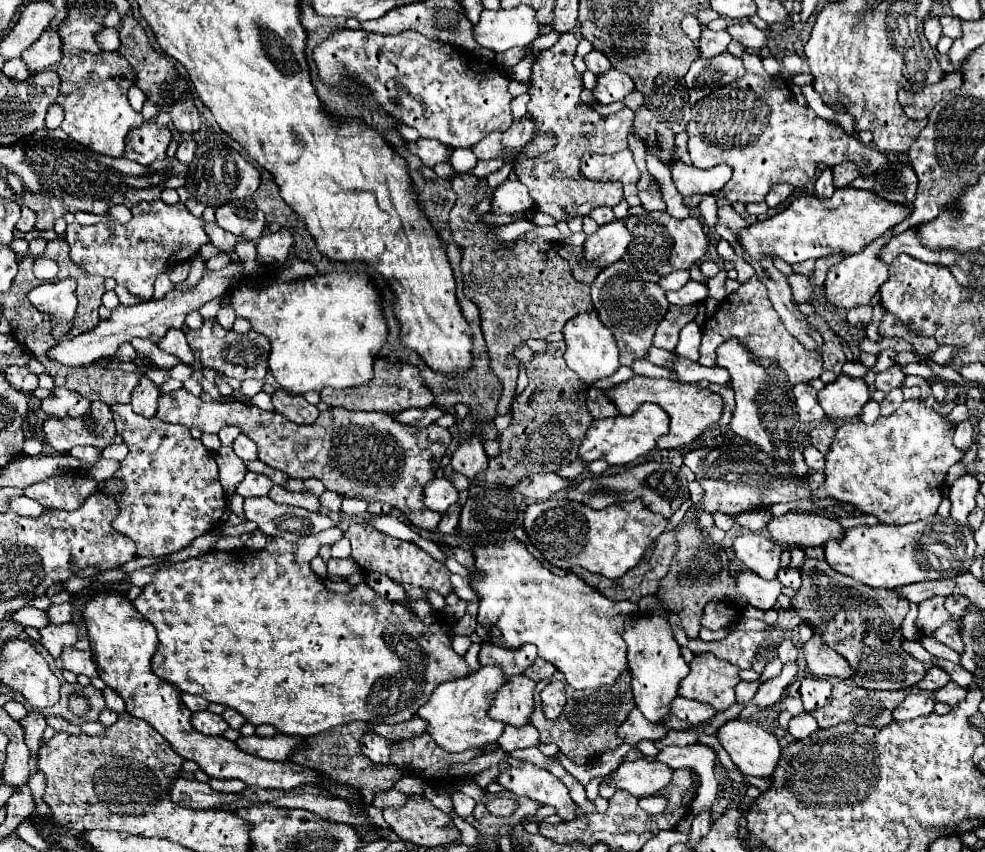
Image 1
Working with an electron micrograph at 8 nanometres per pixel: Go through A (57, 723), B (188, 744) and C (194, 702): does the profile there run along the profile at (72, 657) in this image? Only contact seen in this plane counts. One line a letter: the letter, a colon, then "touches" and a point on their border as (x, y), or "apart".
A: apart
B: touches (94, 662)
C: apart

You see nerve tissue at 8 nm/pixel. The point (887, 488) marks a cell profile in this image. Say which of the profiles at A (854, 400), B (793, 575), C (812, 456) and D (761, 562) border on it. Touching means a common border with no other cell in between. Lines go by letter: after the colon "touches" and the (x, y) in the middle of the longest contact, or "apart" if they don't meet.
A: touches (847, 419)
B: apart
C: touches (824, 462)
D: apart

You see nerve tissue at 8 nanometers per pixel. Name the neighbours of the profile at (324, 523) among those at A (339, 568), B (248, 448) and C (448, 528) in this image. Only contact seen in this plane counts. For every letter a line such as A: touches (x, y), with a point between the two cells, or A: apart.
A: apart
B: apart
C: apart

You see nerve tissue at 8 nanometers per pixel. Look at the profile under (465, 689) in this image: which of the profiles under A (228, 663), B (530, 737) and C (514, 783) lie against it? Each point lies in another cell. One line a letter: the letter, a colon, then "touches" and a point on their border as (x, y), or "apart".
A: touches (437, 686)
B: touches (502, 733)
C: apart

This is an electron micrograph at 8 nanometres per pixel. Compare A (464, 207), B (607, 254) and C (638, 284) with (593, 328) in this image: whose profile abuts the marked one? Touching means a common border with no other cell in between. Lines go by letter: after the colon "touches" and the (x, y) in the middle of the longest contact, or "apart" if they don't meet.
A: touches (576, 315)
B: apart
C: touches (612, 336)

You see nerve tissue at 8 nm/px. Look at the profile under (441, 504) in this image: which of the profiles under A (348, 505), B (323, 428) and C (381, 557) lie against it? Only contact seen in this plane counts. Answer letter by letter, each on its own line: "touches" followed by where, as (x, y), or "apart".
A: apart
B: touches (424, 497)
C: apart

